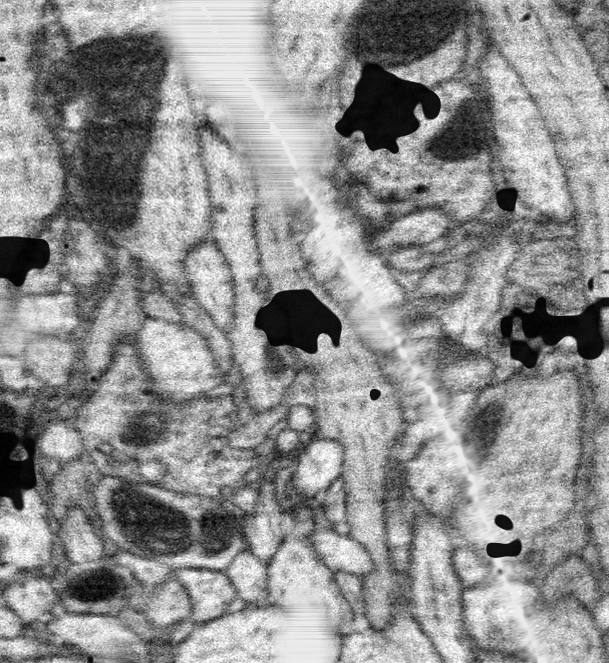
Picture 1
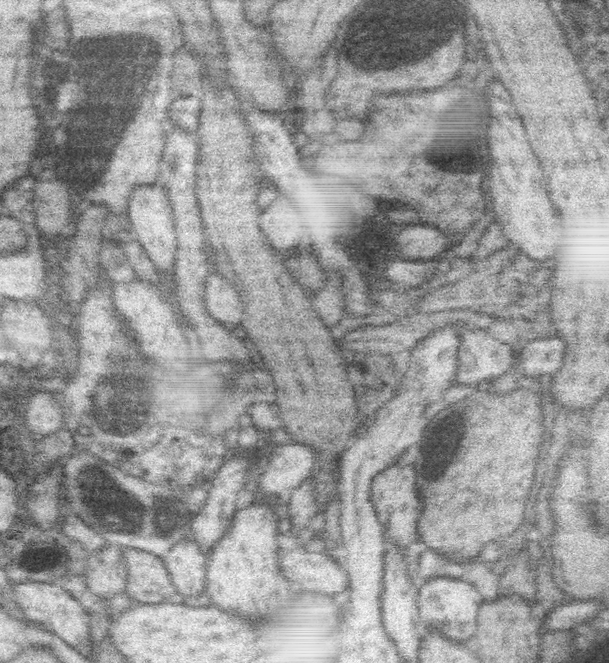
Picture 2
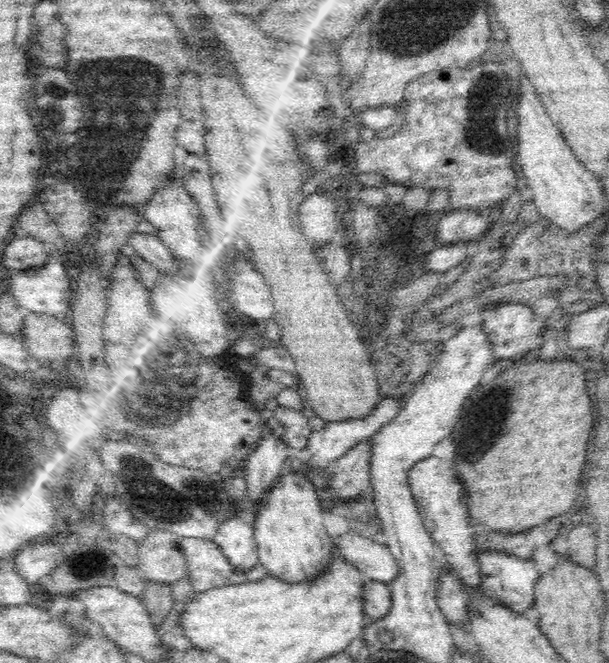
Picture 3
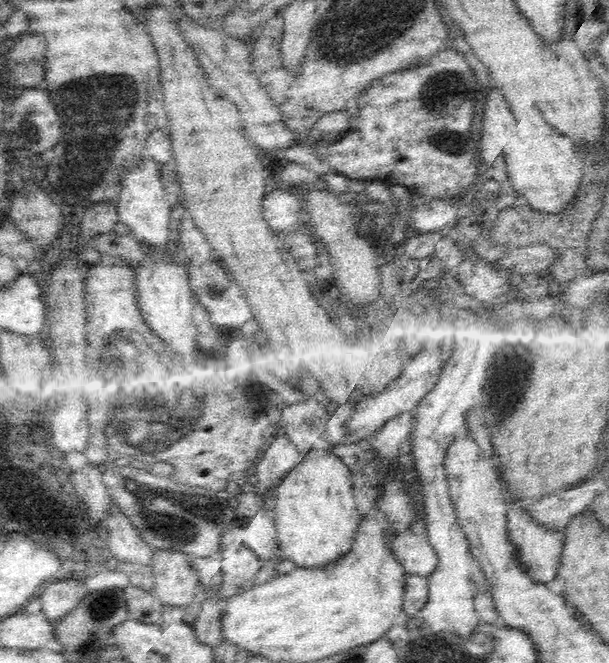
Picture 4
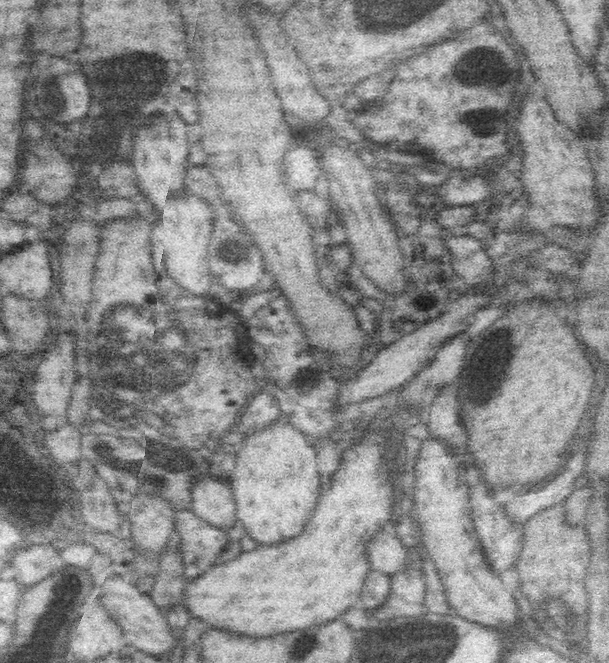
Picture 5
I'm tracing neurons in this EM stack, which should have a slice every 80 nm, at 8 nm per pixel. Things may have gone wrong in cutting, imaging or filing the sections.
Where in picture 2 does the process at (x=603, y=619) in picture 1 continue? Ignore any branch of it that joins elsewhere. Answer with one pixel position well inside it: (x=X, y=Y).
(x=562, y=619)

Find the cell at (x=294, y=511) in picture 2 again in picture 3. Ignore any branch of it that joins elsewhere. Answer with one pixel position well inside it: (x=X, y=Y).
(x=351, y=474)

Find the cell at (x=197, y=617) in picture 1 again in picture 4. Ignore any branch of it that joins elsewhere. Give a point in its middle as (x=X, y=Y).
(x=239, y=566)

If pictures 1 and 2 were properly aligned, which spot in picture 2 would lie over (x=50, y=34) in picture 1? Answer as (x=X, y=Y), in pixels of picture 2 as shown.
(x=49, y=24)

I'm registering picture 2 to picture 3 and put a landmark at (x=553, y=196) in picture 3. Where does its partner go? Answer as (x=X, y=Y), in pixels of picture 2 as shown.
(x=524, y=227)

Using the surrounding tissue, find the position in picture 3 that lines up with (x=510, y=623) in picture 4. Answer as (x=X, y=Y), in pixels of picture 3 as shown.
(x=478, y=639)

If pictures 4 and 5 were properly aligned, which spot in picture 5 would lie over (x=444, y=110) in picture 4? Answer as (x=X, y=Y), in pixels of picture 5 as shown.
(x=472, y=89)

